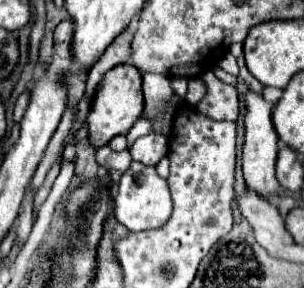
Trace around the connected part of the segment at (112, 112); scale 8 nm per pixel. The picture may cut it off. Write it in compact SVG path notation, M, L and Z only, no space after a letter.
M117 64L111 68L97 88L95 100L91 104L87 124L89 124L89 140L93 146L105 146L115 134L127 134L135 120L143 114L143 90L141 90L141 72L131 64Z

